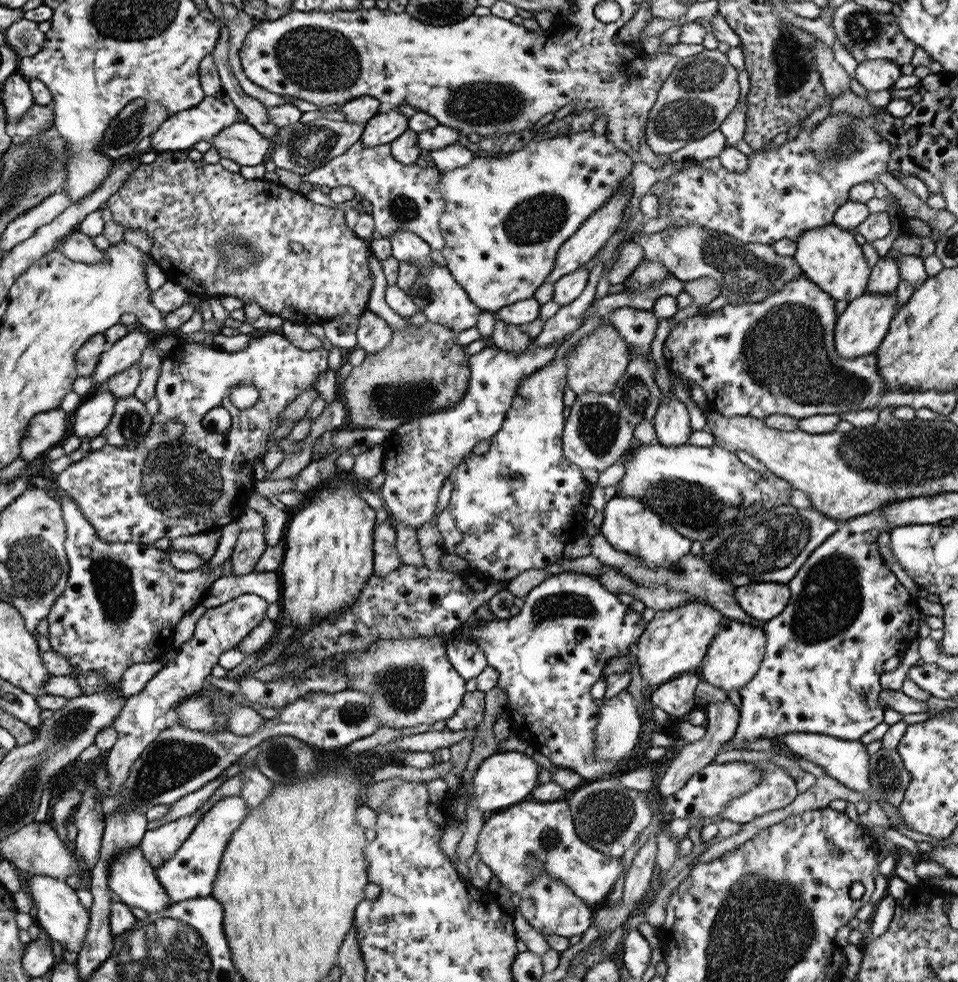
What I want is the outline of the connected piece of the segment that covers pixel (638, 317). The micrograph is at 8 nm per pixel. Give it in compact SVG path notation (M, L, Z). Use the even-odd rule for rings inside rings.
M634 307L615 308L608 315L609 322L619 330L630 348L648 358L659 318L651 312Z

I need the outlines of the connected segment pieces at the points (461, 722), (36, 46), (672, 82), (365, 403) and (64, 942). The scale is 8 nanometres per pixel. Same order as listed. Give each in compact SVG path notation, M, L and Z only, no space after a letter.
M476 689L463 696L463 704L454 716L445 720L449 730L472 730L483 721L485 715L485 694Z
M24 18L14 22L4 33L5 43L20 58L32 57L42 49L46 41L39 24Z
M718 49L704 50L696 56L684 57L674 66L673 72L664 80L653 107L649 110L645 126L648 147L656 155L670 155L684 146L708 136L710 132L719 130L724 119L734 110L740 96L739 72L728 61L726 54Z
M430 321L420 327L409 323L402 330L394 330L391 342L380 352L366 356L338 389L338 399L347 408L352 424L393 431L405 422L453 407L462 400L471 373L467 363L470 355L464 353L466 346L454 341L457 336L451 328Z
M32 874L28 881L28 893L36 904L35 922L44 930L52 940L56 940L62 950L80 952L87 938L90 927L90 915L87 909L80 903L76 890L70 887L64 880L56 877Z

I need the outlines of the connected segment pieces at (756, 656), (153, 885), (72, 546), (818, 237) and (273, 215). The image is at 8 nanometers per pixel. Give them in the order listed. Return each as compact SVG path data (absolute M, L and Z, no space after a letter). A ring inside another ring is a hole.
M722 616L722 627L710 643L709 650L698 668L698 675L702 680L722 689L725 693L739 690L748 684L756 676L765 655L767 640L764 627L756 627Z
M133 846L133 848L129 848L129 850L125 850L113 858L111 872L109 872L109 884L120 902L131 908L142 908L149 915L165 910L172 903L167 889L161 884L155 869L147 861L146 856L143 855L143 849L139 846Z
M64 496L62 500L64 521L67 522L68 528L67 556L68 561L71 562L71 569L66 590L64 590L63 594L55 600L51 611L49 612L50 614L47 616L50 646L54 651L59 652L62 656L65 656L71 662L71 665L78 670L78 673L90 671L94 672L96 675L102 674L102 676L106 678L109 688L117 690L117 684L123 679L124 671L126 671L128 667L138 663L152 662L156 660L160 654L164 654L164 652L172 650L172 634L174 634L174 626L178 624L178 620L180 620L186 612L190 612L196 604L200 604L200 600L202 600L202 590L204 590L204 594L206 594L206 590L212 586L212 583L216 579L221 580L221 582L225 581L222 575L223 564L216 568L216 570L211 570L210 562L204 562L203 567L200 569L192 570L190 572L182 572L180 569L176 569L175 566L171 564L167 551L158 550L148 544L139 544L134 542L109 543L95 532L94 526L91 525L91 522L88 521L86 517L84 517L83 512L80 512L78 504L76 504L76 501L72 497Z
M833 222L804 232L797 240L797 251L793 257L809 280L834 300L852 302L866 294L871 266L866 262L862 247L856 243L854 234Z
M162 151L157 152L155 163L141 163L136 166L124 184L118 189L104 204L104 207L110 208L113 219L126 228L132 230L143 230L152 238L152 249L149 252L151 260L157 264L170 283L182 286L191 297L219 297L221 295L235 296L241 302L246 304L259 304L265 313L281 316L284 321L290 320L294 324L305 323L308 326L317 326L328 321L335 316L340 316L345 312L359 316L366 310L368 298L370 298L370 288L372 288L372 278L370 272L364 272L368 268L368 244L360 238L354 236L354 232L346 226L343 209L333 209L324 205L308 202L300 191L293 191L284 185L280 185L273 178L248 179L246 180L240 173L230 172L219 162L208 164L203 159L195 161L189 157L188 151ZM292 244L300 244L302 250L296 252Z

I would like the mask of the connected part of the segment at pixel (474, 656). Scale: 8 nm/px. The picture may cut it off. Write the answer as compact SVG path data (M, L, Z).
M472 616L466 624L456 630L456 635L447 636L447 657L452 666L458 671L458 674L466 681L470 678L476 678L487 666L487 660L484 653L478 648L477 642L462 635L464 630L478 628L480 624L486 624L477 616Z

